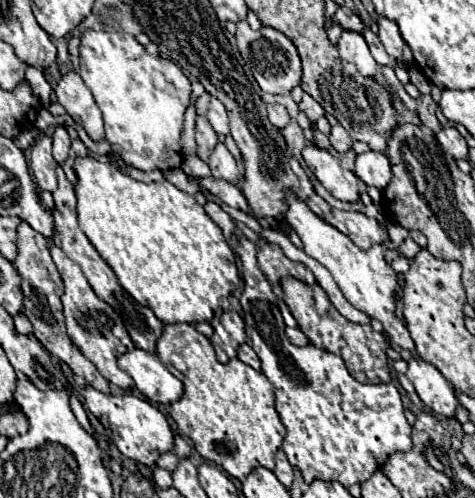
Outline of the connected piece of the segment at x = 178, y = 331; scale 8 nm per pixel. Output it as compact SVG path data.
M166 324L162 336L156 340L156 356L184 384L184 396L170 406L170 416L178 424L178 430L194 442L204 460L222 466L230 476L238 478L240 482L256 466L274 470L274 456L282 446L286 430L274 410L272 384L262 372L256 372L252 366L240 362L238 358L220 364L216 360L210 340L200 334L192 324Z

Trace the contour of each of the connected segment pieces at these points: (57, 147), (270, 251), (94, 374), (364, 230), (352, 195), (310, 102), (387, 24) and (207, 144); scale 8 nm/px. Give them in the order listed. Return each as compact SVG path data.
M58 126L52 134L52 140L54 140L54 148L52 148L52 156L58 164L64 164L66 158L68 158L68 150L70 150L70 136L66 132L64 126Z
M264 244L264 246L258 248L258 266L264 272L264 276L268 278L268 282L274 286L274 292L278 296L282 296L282 292L280 292L280 278L284 278L284 276L294 276L296 280L302 280L302 282L306 282L308 285L316 283L312 271L308 270L300 262L288 260L278 244Z
M20 222L18 226L18 256L14 260L16 270L22 276L22 292L24 292L24 316L32 322L34 326L34 336L42 342L42 346L56 356L60 362L68 364L70 370L78 376L82 376L92 388L96 388L98 392L110 394L110 382L106 378L102 378L102 374L96 370L96 366L82 356L82 352L72 344L72 340L66 334L66 326L64 326L64 314L62 314L62 306L60 306L60 294L64 292L64 284L62 278L52 262L50 256L50 244L48 240L38 234L36 230L30 228L28 222Z
M318 194L308 198L308 206L312 208L314 214L318 214L328 224L338 228L362 250L368 250L372 244L382 244L386 240L386 230L382 230L374 218L368 218L362 212L336 210Z
M310 144L302 148L302 158L306 160L308 168L314 172L318 182L338 200L342 202L356 202L358 196L358 178L354 172L344 168L338 158L334 158L330 152Z
M304 92L304 96L302 96L302 102L298 104L298 108L308 116L310 122L316 122L316 120L324 114L322 106L320 106L320 104L310 96L310 94L306 94L306 92Z
M380 18L378 24L380 24L378 36L380 36L380 40L382 40L382 46L384 46L386 52L390 54L390 58L396 60L396 66L408 68L410 64L402 58L402 46L404 46L404 40L402 40L402 36L400 36L400 32L398 32L398 26L396 26L394 22L386 20L386 18Z
M198 116L196 120L196 144L198 144L198 158L204 162L208 160L214 146L218 144L218 136L214 134L206 116Z

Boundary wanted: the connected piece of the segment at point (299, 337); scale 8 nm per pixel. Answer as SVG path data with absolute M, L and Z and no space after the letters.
M286 328L286 336L290 338L290 342L294 346L306 346L308 344L308 338L300 328Z

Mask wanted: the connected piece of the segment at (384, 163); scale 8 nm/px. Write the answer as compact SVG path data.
M374 150L358 154L354 172L364 184L376 186L378 190L384 190L384 186L388 186L388 182L392 178L392 170L390 170L390 162L388 162L386 154L374 152Z

